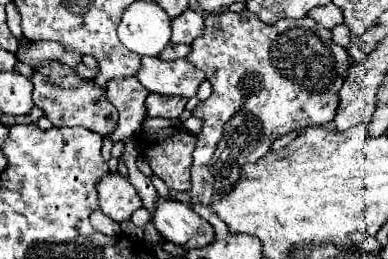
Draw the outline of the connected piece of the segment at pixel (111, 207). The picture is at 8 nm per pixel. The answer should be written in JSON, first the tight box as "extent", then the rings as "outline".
{"extent":[97,172,143,222],"outline":[[[117,172],[107,174],[99,182],[97,190],[99,190],[99,206],[103,214],[107,214],[115,222],[129,220],[131,214],[143,206],[133,184],[127,178],[119,176]]]}

